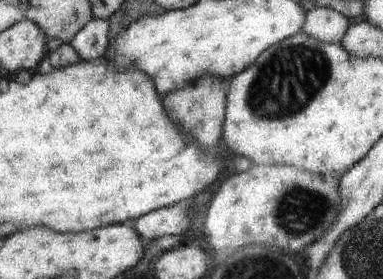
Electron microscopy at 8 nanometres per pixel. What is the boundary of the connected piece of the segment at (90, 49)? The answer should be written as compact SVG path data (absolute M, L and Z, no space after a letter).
M93 18L72 41L81 60L96 62L107 55L110 45L110 20Z

